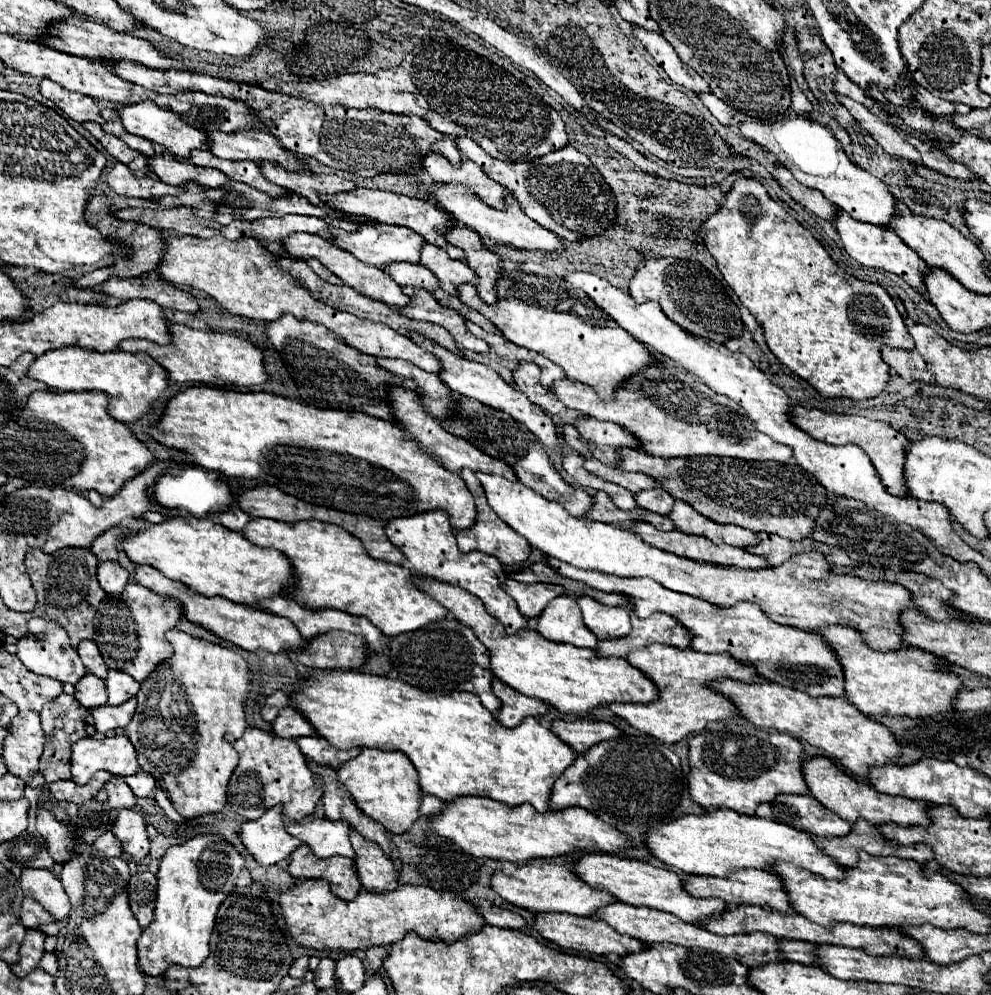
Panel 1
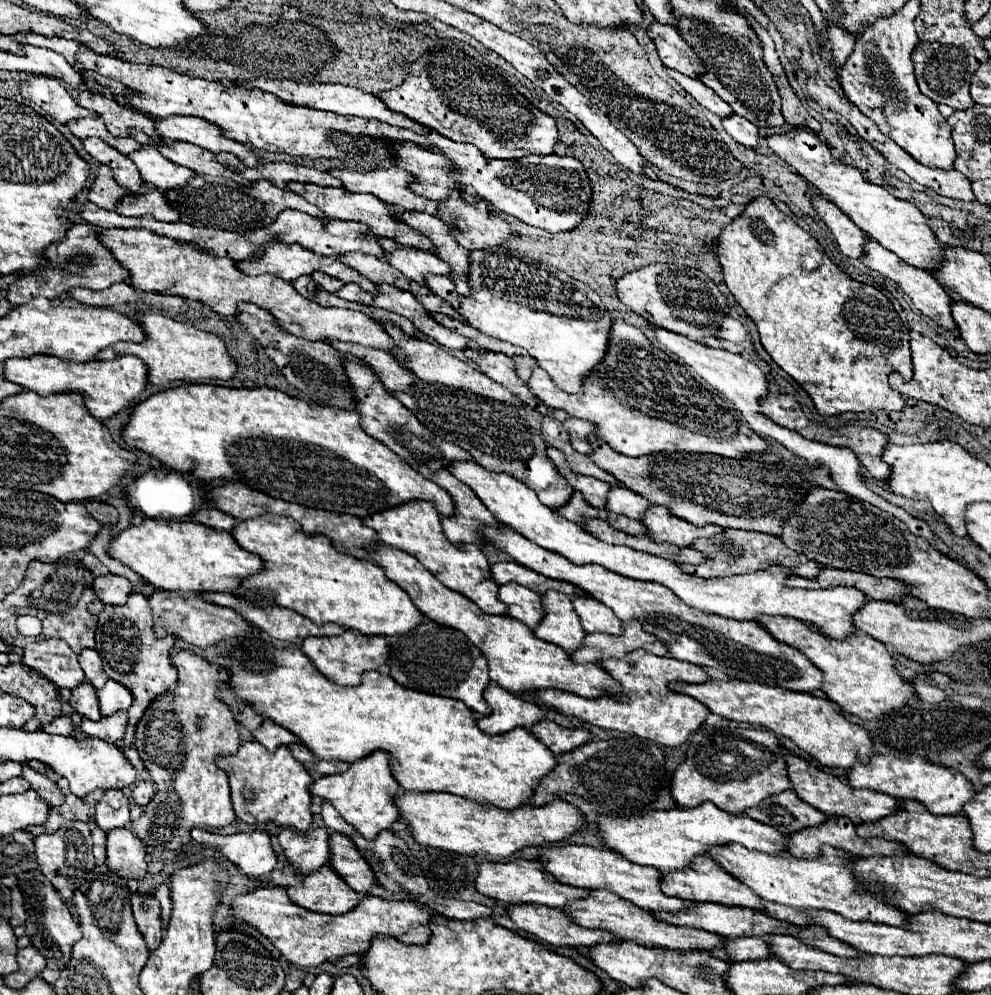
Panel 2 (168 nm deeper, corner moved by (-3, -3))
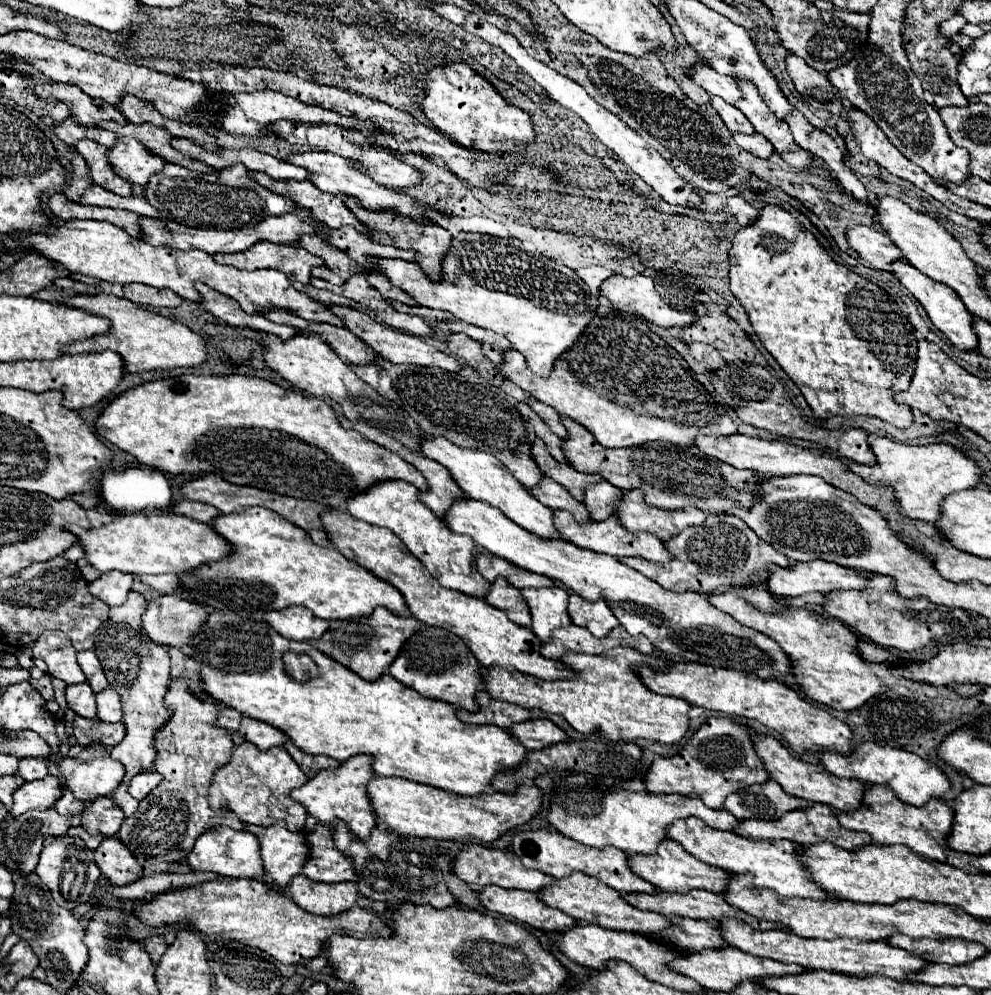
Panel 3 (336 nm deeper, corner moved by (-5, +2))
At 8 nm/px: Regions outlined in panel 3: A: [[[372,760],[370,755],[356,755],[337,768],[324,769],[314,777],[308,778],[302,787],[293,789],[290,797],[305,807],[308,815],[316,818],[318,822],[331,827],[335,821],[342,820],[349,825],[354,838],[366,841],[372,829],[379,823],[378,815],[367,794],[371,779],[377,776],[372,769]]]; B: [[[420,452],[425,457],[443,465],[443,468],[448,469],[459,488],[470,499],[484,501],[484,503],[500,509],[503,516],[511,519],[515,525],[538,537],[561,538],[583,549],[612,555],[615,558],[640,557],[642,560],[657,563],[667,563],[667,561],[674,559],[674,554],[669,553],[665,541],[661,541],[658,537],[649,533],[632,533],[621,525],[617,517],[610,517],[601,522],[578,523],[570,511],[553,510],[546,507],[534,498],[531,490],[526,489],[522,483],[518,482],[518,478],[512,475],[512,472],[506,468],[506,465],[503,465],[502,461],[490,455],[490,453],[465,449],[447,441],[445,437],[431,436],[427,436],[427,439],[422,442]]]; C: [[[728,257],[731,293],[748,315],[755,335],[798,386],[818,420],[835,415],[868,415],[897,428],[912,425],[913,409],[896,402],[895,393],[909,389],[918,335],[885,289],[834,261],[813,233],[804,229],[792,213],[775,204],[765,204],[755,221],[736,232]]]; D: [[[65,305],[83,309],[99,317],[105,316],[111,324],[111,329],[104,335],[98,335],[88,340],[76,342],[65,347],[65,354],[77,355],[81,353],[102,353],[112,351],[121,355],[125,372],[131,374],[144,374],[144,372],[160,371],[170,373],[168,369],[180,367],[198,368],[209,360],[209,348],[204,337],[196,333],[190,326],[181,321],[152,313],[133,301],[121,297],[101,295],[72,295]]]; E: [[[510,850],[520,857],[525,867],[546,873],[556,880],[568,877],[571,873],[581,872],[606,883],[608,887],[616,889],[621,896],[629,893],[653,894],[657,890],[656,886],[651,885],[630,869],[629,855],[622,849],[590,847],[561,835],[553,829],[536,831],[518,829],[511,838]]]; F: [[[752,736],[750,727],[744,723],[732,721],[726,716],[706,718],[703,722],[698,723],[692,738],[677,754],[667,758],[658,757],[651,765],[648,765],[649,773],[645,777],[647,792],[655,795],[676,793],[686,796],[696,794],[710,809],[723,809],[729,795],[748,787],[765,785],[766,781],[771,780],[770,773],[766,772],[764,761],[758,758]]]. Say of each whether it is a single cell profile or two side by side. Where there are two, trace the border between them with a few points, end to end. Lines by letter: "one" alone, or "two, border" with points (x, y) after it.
A: one
B: two, border (554, 510), (553, 522), (561, 537)
C: one
D: one
E: one
F: one

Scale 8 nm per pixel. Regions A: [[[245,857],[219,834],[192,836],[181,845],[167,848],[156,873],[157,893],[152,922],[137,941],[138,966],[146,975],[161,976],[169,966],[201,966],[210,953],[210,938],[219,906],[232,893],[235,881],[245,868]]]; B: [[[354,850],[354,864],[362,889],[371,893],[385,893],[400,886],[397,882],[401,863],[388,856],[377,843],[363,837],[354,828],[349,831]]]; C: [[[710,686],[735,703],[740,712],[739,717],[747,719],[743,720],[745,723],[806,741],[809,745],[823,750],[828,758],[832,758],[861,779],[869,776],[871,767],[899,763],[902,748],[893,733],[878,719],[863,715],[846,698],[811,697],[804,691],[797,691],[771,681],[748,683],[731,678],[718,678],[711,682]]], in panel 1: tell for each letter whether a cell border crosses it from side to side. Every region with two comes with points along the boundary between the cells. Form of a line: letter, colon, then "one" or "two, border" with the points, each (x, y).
A: one
B: one
C: one

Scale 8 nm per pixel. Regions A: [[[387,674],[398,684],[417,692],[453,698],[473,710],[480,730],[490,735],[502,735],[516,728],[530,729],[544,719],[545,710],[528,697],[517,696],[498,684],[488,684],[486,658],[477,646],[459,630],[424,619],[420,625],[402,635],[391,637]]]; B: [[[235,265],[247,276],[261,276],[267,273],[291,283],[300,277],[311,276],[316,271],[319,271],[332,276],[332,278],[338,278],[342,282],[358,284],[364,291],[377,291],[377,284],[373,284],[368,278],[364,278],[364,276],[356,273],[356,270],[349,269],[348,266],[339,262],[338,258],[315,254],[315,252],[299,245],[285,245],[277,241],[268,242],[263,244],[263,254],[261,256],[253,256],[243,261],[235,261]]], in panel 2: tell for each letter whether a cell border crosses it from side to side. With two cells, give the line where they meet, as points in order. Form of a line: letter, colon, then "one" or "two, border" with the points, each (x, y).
A: two, border (489, 684), (483, 690), (482, 697), (488, 704), (490, 711), (485, 715), (473, 713)
B: one

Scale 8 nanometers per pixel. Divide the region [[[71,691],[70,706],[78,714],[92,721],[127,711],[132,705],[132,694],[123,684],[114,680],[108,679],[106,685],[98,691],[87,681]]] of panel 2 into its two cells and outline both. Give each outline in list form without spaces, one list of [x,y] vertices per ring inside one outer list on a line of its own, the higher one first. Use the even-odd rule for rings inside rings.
[[[109,679],[106,681],[106,685],[97,691],[96,696],[100,715],[103,717],[129,710],[133,699],[132,694],[123,684]]]
[[[85,681],[71,691],[72,698],[70,698],[69,704],[78,712],[78,714],[81,714],[84,718],[89,718],[92,721],[103,718],[103,716],[100,715],[98,698],[96,696],[97,690],[92,684]]]

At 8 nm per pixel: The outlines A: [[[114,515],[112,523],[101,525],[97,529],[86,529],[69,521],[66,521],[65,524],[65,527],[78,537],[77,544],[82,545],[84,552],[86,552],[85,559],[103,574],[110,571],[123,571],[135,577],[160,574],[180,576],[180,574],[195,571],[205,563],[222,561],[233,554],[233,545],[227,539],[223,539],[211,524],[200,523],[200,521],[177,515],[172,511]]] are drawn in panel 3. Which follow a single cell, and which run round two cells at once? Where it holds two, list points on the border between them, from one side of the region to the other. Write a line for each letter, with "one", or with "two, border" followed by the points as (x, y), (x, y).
A: one

